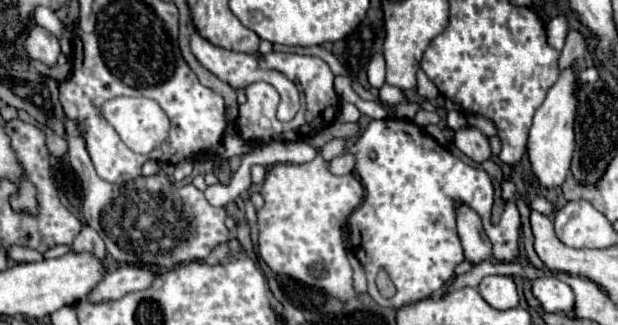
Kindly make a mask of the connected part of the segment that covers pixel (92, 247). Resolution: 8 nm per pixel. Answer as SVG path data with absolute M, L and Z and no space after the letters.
M84 225L82 227L82 231L80 231L80 235L74 239L74 245L72 245L72 249L76 251L76 253L92 253L106 269L108 269L108 261L106 261L106 247L104 247L104 241L100 239L100 235L94 231L94 229L90 229L88 225Z

